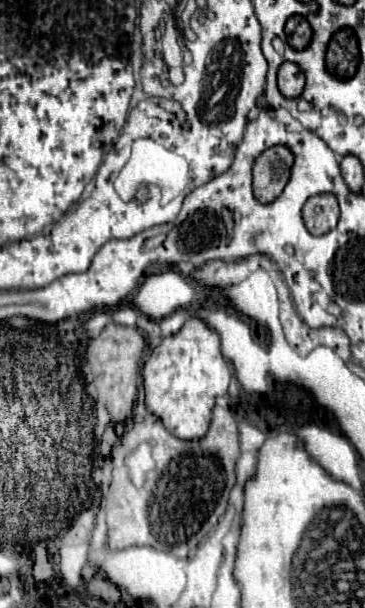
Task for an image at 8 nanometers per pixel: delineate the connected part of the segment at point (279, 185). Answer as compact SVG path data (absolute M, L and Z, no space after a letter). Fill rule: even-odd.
M286 145L266 149L254 163L254 197L260 203L274 201L290 179L294 155Z

